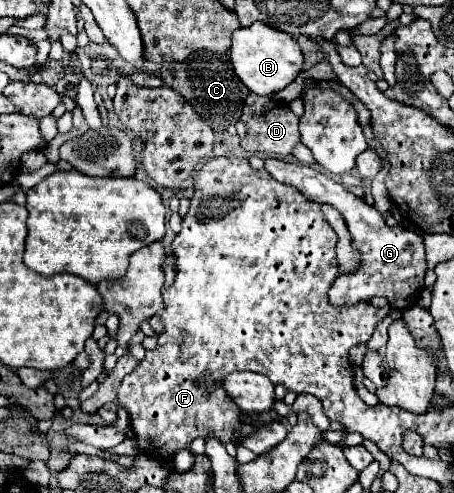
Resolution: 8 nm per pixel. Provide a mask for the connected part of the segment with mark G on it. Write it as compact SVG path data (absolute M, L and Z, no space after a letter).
M266 158L264 168L278 182L298 188L310 200L320 202L320 204L322 202L330 204L346 220L346 226L352 234L352 246L360 254L360 264L354 272L338 274L338 278L332 282L328 290L330 304L342 308L342 306L354 306L360 300L370 302L374 296L382 296L396 310L406 310L406 308L416 306L420 292L424 290L424 274L426 274L424 242L416 232L400 228L400 226L388 226L386 216L374 204L366 204L364 200L354 196L350 190L346 190L340 182L336 182L334 178L322 172L316 172L316 168L312 166Z

